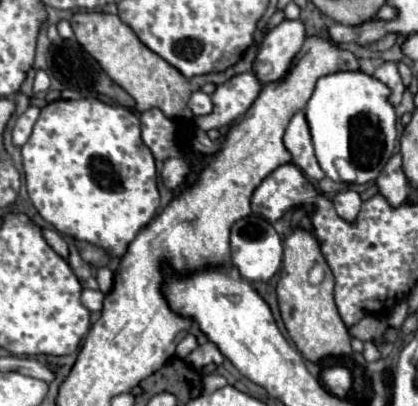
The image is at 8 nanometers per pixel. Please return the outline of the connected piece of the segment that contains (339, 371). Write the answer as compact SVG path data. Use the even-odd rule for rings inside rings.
M335 366L335 368L327 368L321 372L321 380L325 382L327 390L335 390L335 388L343 388L349 390L351 388L351 372L343 366Z

